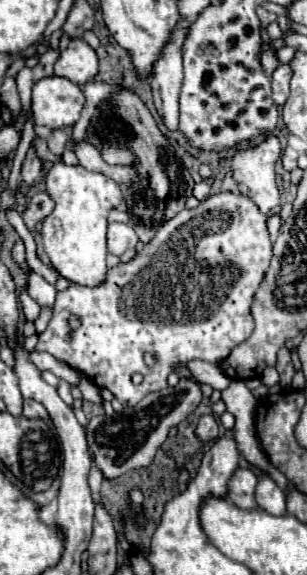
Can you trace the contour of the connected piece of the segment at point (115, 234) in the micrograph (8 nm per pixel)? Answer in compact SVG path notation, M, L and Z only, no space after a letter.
M110 223L108 225L108 253L120 257L124 251L134 249L138 237L134 229L126 223Z

